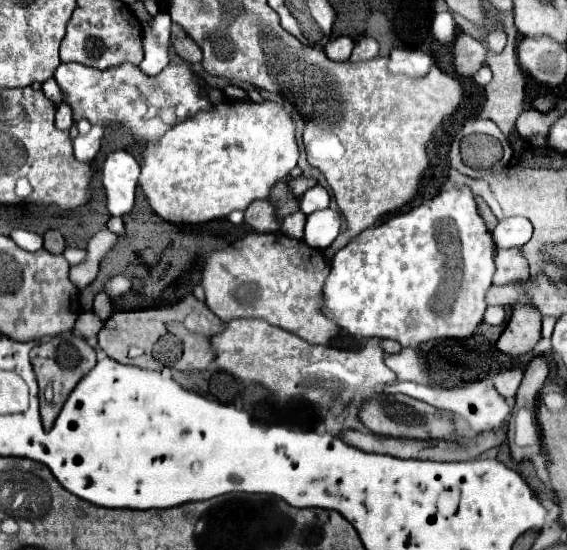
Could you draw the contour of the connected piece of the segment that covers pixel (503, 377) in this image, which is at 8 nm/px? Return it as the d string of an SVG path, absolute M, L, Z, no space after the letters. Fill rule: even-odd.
M515 367L515 369L505 369L499 371L493 381L495 381L495 389L505 397L505 399L513 399L515 397L515 389L519 387L523 377L523 369Z

